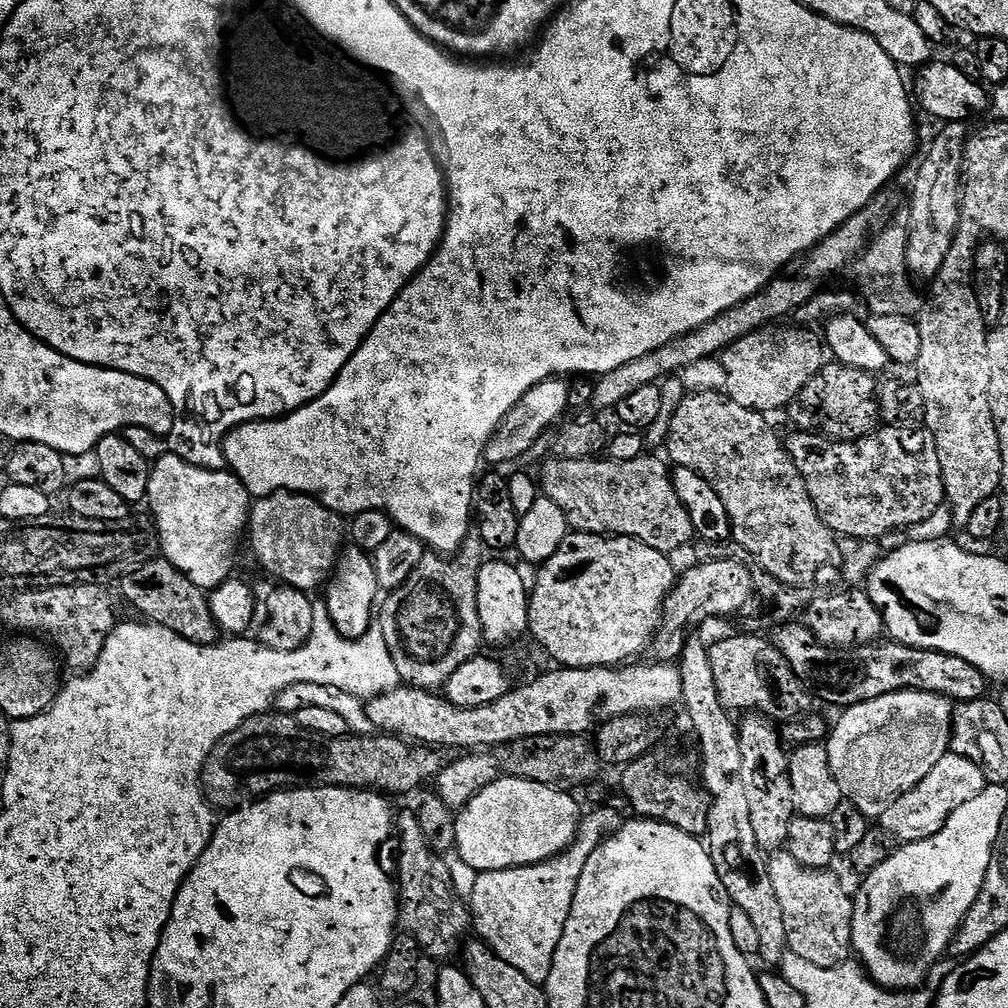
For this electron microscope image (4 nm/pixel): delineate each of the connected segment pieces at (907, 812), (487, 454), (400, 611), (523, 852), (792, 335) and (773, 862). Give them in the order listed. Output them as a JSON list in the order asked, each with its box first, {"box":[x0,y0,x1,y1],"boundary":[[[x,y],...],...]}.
[{"box":[878,754,986,842],"boundary":[[[949,754],[914,786],[886,814],[878,818],[879,827],[884,828],[891,836],[895,836],[897,841],[911,842],[913,840],[925,840],[931,836],[936,836],[942,830],[942,826],[958,810],[958,806],[966,806],[970,798],[978,798],[982,790],[986,787],[986,773],[984,769],[979,768],[974,762],[955,754]]]},{"box":[483,378,569,466],"boundary":[[[553,378],[538,382],[538,386],[526,390],[526,394],[522,394],[522,398],[510,410],[510,414],[506,414],[498,430],[494,430],[484,451],[483,463],[492,464],[488,466],[500,466],[496,464],[512,464],[520,459],[523,461],[528,455],[530,446],[534,446],[534,442],[538,442],[538,438],[542,438],[549,431],[547,428],[555,429],[565,419],[564,412],[569,411],[569,385],[567,379]]]},{"box":[378,534,485,690],"boundary":[[[470,534],[464,540],[463,548],[455,554],[425,554],[402,587],[387,593],[388,601],[384,604],[384,613],[379,613],[378,627],[384,632],[390,658],[394,658],[394,666],[398,666],[401,681],[413,688],[440,690],[447,685],[450,674],[454,674],[458,666],[466,666],[466,662],[481,655],[480,646],[485,641],[478,614],[478,574],[485,561],[483,542],[479,535]]]},{"box":[455,774,582,873],"boundary":[[[511,774],[501,775],[482,794],[475,796],[467,806],[459,809],[456,816],[457,840],[455,851],[460,852],[464,864],[473,868],[473,873],[497,872],[507,868],[521,868],[531,864],[541,864],[555,856],[561,856],[576,840],[580,828],[582,811],[573,793],[550,784],[530,782]]]},{"box":[719,322,826,414],"boundary":[[[784,322],[759,328],[734,342],[719,357],[726,366],[726,394],[738,406],[772,414],[775,408],[787,409],[794,397],[824,368],[826,345],[811,327],[791,326]]]},{"box":[768,850,853,968],"boundary":[[[780,850],[768,861],[770,878],[774,882],[774,891],[778,894],[778,902],[782,906],[782,922],[786,922],[788,947],[798,958],[806,958],[806,962],[814,962],[814,966],[835,968],[845,963],[853,955],[852,951],[852,906],[853,893],[844,889],[844,884],[835,876],[835,871],[822,868],[807,868],[798,858],[794,858],[787,850]]]}]

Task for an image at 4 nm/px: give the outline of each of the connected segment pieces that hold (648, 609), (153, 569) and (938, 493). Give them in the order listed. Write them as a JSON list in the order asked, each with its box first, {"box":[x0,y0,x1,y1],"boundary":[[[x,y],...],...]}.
[{"box":[528,531,678,668],"boundary":[[[573,531],[558,546],[558,550],[543,564],[539,565],[536,574],[536,585],[530,590],[528,597],[529,624],[528,632],[530,636],[540,643],[539,647],[547,652],[549,657],[557,665],[565,668],[606,668],[609,666],[620,666],[631,661],[640,651],[647,649],[651,645],[656,632],[660,629],[660,621],[664,614],[664,603],[668,595],[672,593],[678,579],[678,568],[671,564],[669,557],[663,552],[654,550],[646,546],[641,540],[626,538],[625,536],[595,536],[589,532]]]},{"box":[119,558,221,644],"boundary":[[[157,558],[146,562],[146,566],[119,581],[119,588],[121,594],[144,615],[141,617],[145,621],[166,626],[174,630],[174,634],[195,644],[215,644],[221,639],[221,630],[210,610],[209,593],[194,586],[194,582],[190,582],[190,578],[186,578],[186,574],[182,574],[182,570],[175,568],[168,560]]]},{"box":[787,426,945,541],"boundary":[[[884,426],[860,440],[839,442],[833,442],[815,432],[799,430],[793,431],[792,437],[787,437],[787,450],[810,490],[810,498],[819,510],[822,522],[826,522],[826,526],[830,526],[837,537],[879,541],[895,528],[907,530],[916,523],[926,521],[940,504],[945,503],[942,462],[938,462],[936,443],[927,428],[916,427]]]}]

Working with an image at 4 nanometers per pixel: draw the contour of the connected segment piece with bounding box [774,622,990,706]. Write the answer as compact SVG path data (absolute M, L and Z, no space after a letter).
M800 622L783 624L774 634L775 646L788 659L789 666L813 689L824 688L818 696L828 704L851 706L882 698L891 692L909 690L937 692L956 702L982 700L989 695L989 677L984 676L978 666L945 652L925 652L922 648L897 644L891 638L854 648L829 648Z

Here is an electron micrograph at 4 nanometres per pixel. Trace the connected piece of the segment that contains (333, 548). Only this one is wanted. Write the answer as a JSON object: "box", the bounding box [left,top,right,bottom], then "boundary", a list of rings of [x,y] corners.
{"box":[250,492,346,593],"boundary":[[[275,492],[259,497],[253,503],[250,513],[250,540],[264,563],[264,568],[281,585],[297,588],[299,592],[315,593],[315,588],[323,589],[333,577],[337,560],[346,547],[346,520],[339,512],[330,510],[305,492]]]}

